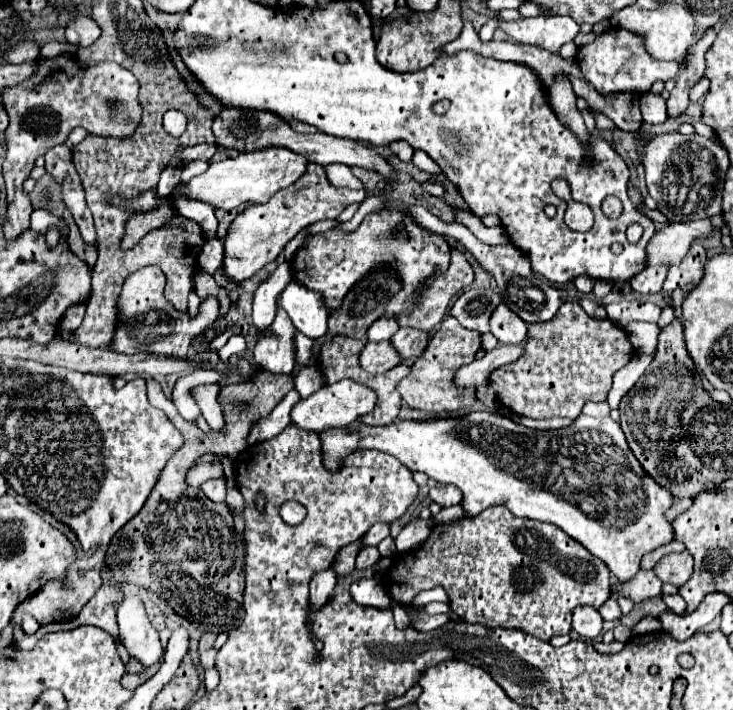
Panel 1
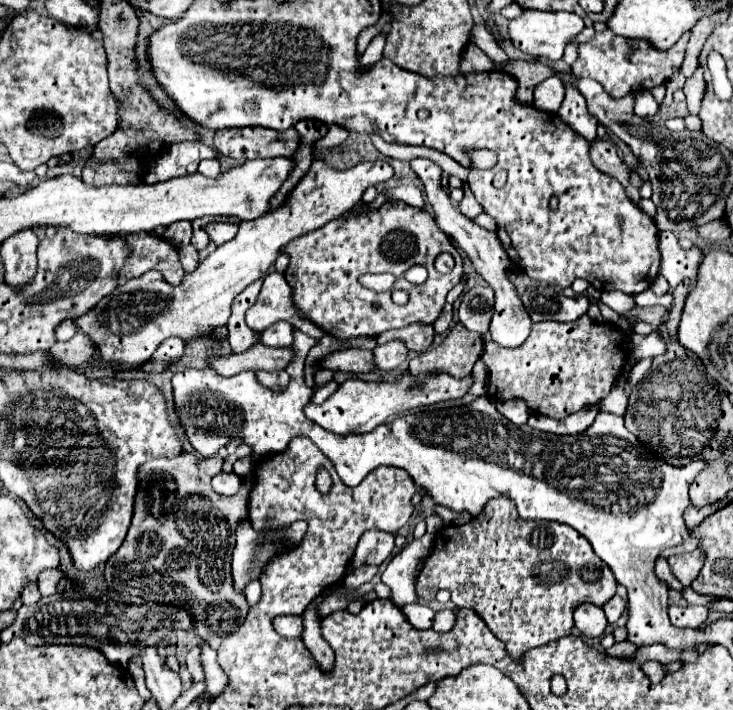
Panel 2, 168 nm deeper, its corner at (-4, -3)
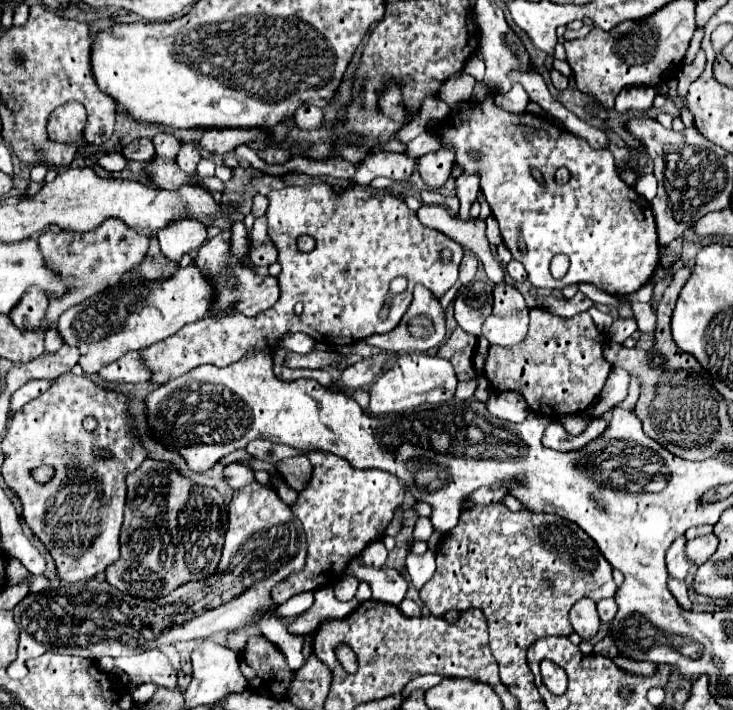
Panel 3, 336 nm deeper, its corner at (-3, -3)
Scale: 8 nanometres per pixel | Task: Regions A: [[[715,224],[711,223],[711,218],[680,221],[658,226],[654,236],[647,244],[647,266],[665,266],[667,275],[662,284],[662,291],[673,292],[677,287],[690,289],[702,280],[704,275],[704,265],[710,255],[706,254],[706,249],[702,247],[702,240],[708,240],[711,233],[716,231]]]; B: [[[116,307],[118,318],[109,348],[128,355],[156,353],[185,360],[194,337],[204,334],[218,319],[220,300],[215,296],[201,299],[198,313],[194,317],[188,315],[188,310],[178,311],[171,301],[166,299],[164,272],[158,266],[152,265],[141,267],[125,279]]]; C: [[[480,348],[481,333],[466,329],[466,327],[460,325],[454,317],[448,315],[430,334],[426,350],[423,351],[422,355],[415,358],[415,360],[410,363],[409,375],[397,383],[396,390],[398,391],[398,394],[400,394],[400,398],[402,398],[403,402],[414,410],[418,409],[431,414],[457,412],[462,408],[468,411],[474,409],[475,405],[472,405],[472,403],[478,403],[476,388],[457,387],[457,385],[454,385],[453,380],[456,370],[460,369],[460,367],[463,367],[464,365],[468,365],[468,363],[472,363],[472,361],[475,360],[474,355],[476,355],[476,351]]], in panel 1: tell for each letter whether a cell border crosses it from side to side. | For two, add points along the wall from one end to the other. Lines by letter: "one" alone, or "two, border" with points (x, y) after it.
A: two, border (701, 241), (694, 241), (677, 263), (670, 263), (666, 267)
B: one
C: one

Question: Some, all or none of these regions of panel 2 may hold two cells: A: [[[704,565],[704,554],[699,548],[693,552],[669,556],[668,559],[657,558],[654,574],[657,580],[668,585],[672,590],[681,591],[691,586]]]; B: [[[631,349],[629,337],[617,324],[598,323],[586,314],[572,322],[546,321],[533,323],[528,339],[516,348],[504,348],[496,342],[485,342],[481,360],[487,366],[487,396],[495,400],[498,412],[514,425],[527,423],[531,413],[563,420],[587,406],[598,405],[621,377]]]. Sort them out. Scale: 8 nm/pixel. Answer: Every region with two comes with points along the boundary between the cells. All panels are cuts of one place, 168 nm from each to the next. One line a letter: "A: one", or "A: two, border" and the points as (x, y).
A: two, border (667, 559), (671, 574), (683, 586)
B: two, border (496, 402), (498, 400), (518, 398), (527, 405), (531, 412)

